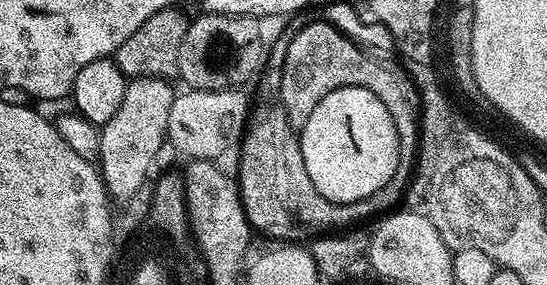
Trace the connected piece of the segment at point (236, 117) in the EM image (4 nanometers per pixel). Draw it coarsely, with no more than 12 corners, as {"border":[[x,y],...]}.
{"border":[[240,87],[178,91],[168,143],[216,161],[251,111]]}

